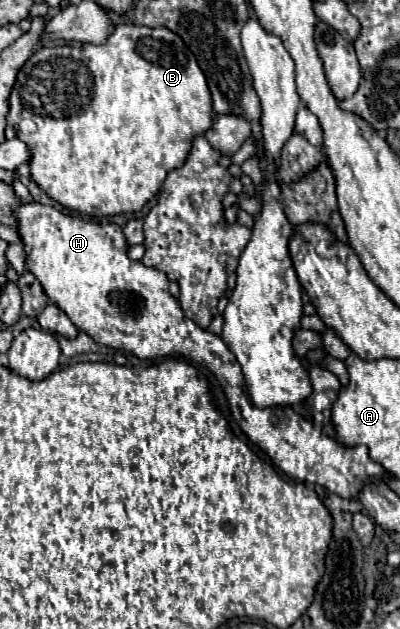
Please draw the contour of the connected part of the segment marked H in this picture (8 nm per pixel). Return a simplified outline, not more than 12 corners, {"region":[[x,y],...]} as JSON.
{"region":[[20,202],[26,272],[98,344],[182,356],[284,474],[354,498],[366,446],[250,402],[220,336],[184,316],[118,224]]}

